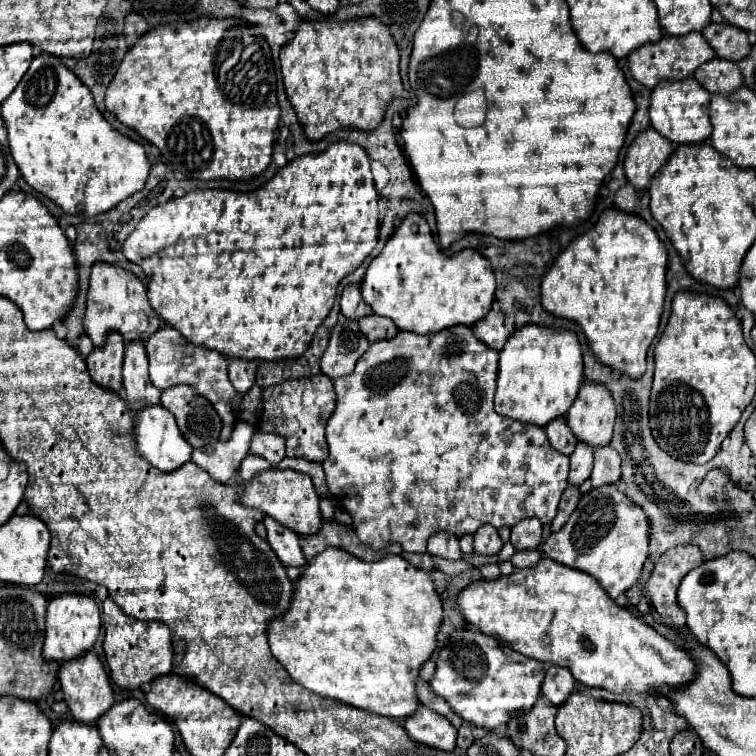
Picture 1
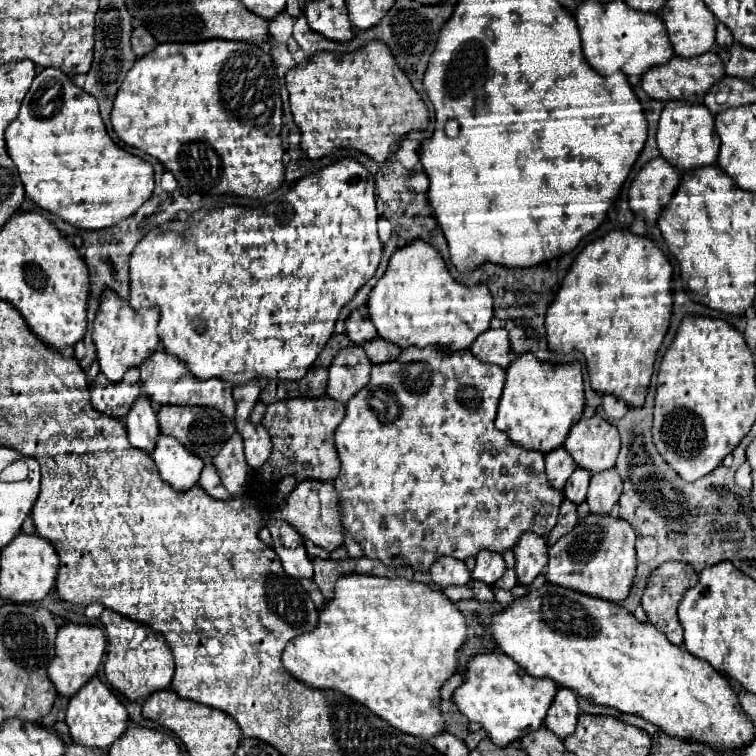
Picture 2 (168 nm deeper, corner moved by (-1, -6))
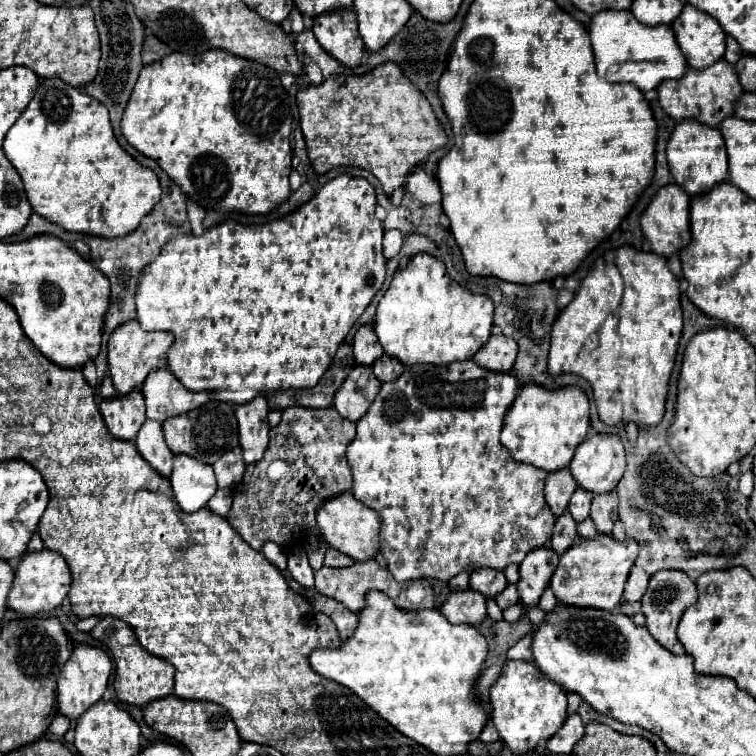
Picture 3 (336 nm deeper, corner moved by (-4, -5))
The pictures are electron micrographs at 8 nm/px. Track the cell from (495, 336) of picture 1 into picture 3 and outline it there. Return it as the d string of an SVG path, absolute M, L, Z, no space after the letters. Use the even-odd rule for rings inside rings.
M493 335L485 347L481 347L473 361L475 365L487 369L487 371L499 371L507 373L511 371L517 357L517 341L507 335Z

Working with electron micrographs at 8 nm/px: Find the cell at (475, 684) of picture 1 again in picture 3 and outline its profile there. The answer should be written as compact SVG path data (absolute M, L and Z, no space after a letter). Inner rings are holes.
M509 661L503 669L503 675L489 691L491 701L491 719L505 741L505 745L521 755L535 751L541 741L553 737L567 719L567 695L565 691L547 679L535 663L527 661Z

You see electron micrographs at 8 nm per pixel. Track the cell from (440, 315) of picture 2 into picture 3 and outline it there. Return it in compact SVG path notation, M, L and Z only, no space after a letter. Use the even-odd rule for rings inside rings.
M427 253L415 255L405 269L395 273L391 287L377 305L375 317L375 333L383 351L399 357L403 365L449 365L471 359L489 341L491 327L493 303L453 283L445 265Z

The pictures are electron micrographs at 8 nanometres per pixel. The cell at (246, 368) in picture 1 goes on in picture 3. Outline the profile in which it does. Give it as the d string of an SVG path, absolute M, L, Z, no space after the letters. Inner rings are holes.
M263 395L235 409L239 421L239 445L245 463L257 463L269 445L269 405Z

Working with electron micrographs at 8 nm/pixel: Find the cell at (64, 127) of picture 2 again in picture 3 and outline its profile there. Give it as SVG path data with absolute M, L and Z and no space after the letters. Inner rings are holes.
M45 79L39 85L25 113L9 129L3 149L23 179L33 213L69 233L85 233L107 239L123 237L139 229L143 217L147 217L161 201L157 175L151 169L139 165L129 153L121 149L113 135L107 107L87 93L63 83L61 79Z

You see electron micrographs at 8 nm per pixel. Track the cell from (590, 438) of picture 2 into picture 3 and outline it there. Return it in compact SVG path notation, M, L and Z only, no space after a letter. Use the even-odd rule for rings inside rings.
M593 435L585 439L569 467L577 485L593 495L609 493L625 473L625 449L617 435Z

